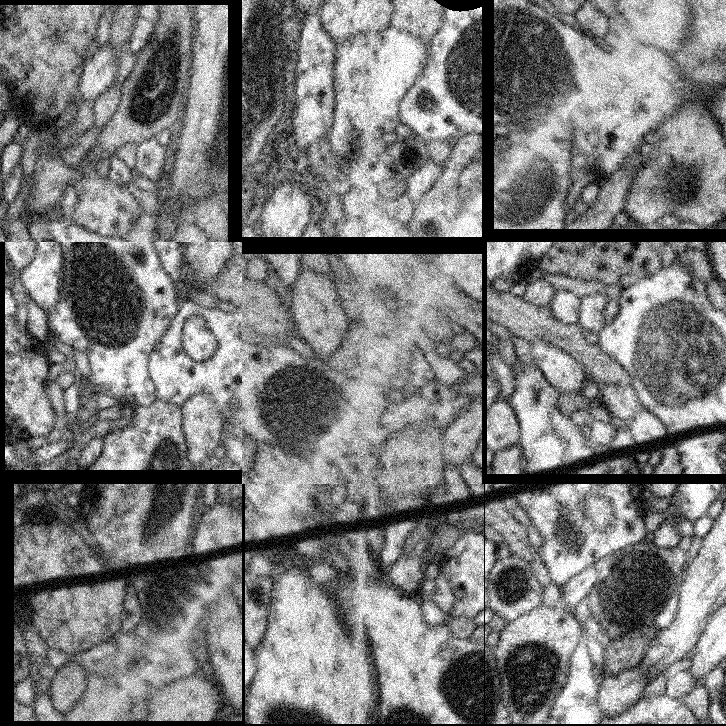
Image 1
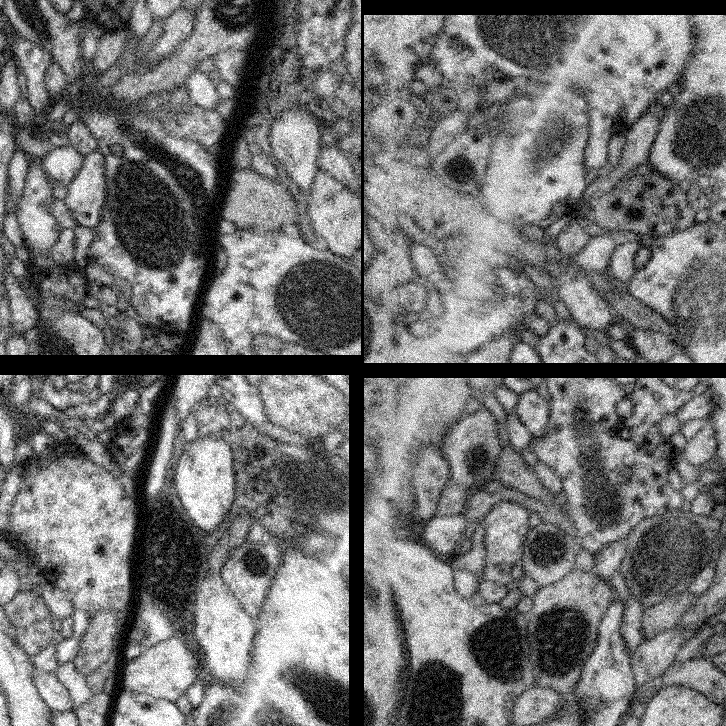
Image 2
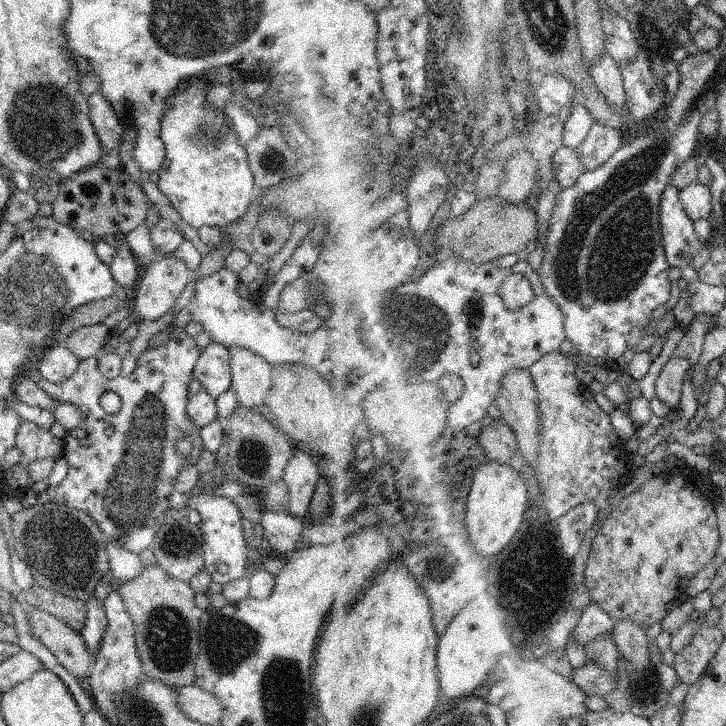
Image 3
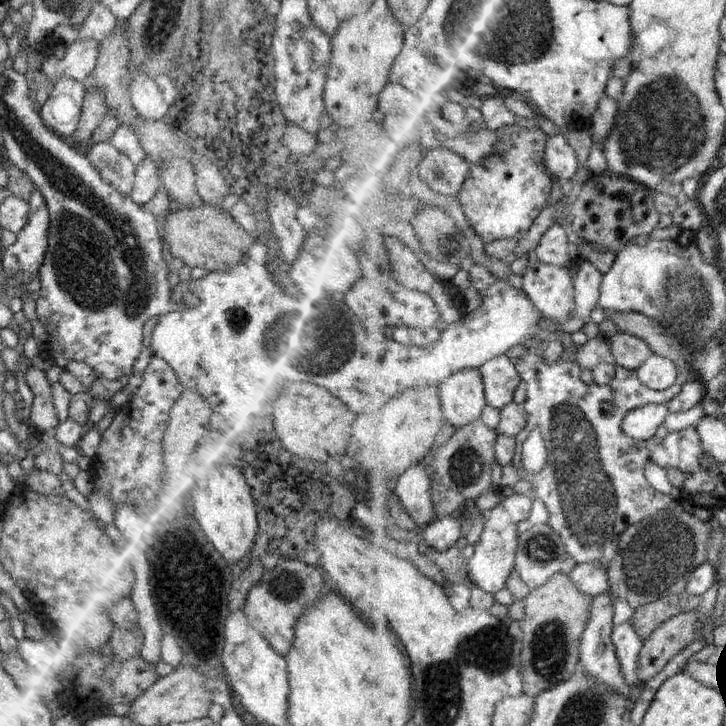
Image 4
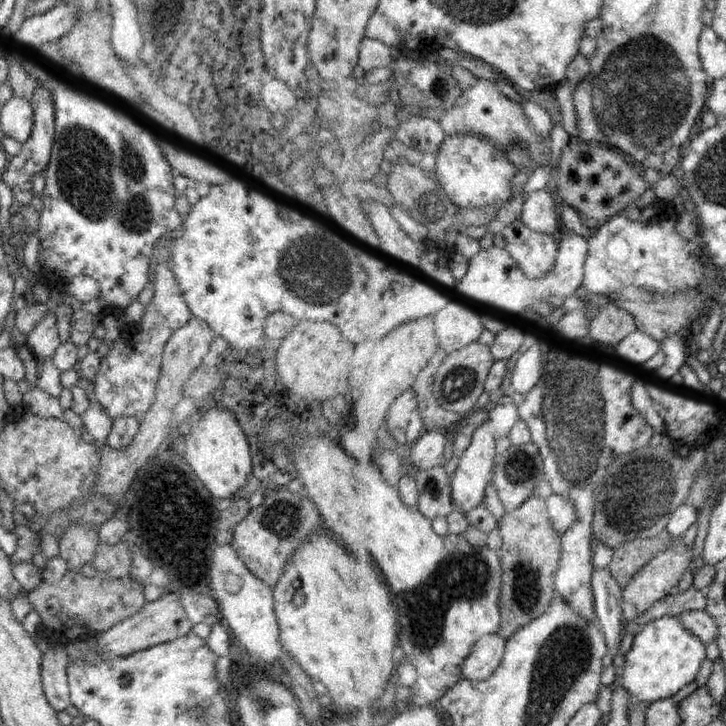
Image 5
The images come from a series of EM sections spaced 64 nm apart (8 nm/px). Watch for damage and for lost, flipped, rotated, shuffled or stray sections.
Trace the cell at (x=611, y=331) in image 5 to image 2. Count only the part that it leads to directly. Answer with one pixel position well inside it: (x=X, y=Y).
(x=656, y=346)

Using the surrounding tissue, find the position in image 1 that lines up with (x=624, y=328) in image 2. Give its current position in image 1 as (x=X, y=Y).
(x=595, y=385)

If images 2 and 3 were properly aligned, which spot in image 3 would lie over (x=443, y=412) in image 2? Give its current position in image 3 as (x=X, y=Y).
(x=288, y=414)

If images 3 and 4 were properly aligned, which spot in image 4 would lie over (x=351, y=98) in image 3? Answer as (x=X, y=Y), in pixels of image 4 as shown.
(x=354, y=107)

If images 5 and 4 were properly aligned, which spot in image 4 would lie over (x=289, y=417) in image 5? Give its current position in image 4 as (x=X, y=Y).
(x=294, y=482)

